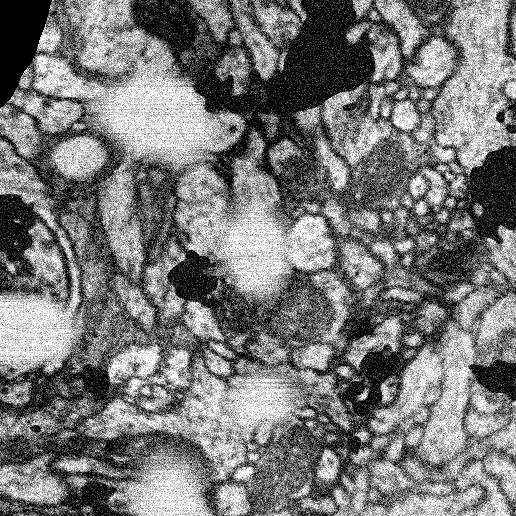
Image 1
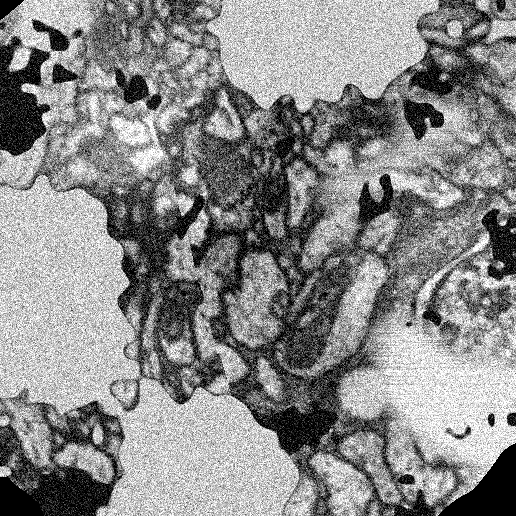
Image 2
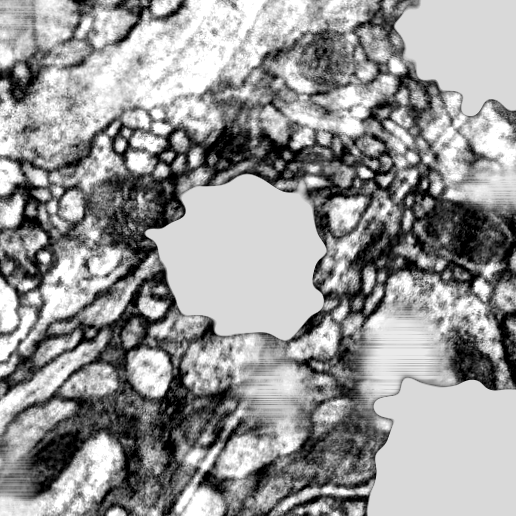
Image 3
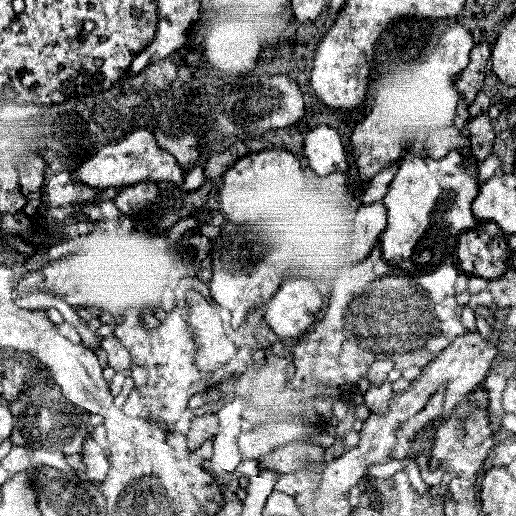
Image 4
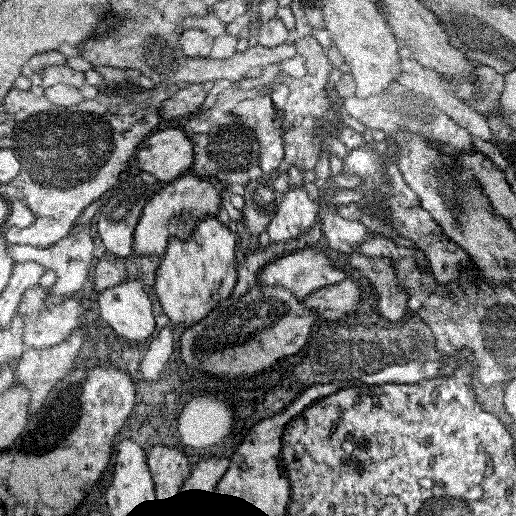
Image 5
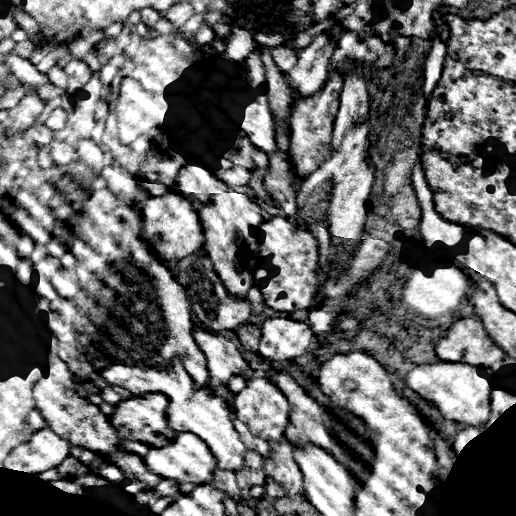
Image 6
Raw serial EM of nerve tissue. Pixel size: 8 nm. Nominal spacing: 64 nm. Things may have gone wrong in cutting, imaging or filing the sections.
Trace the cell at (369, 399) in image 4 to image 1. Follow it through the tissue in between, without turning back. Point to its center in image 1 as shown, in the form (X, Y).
(437, 190)

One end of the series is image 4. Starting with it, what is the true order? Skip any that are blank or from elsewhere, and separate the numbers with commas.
4, 6, 5, 2, 3, 1

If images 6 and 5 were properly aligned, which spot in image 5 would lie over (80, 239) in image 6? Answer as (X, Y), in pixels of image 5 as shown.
(116, 91)

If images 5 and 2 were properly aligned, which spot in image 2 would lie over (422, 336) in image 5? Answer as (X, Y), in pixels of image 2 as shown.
(493, 202)

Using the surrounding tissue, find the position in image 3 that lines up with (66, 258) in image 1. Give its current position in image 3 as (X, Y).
(293, 501)

